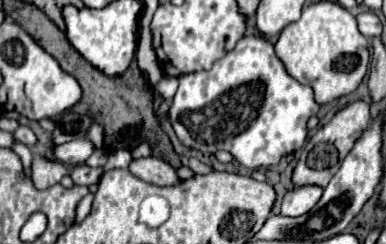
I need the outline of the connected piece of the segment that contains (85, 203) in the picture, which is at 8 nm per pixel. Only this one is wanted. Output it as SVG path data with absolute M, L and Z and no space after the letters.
M89 193L79 202L76 209L76 223L80 223L90 213L93 199L94 195Z

